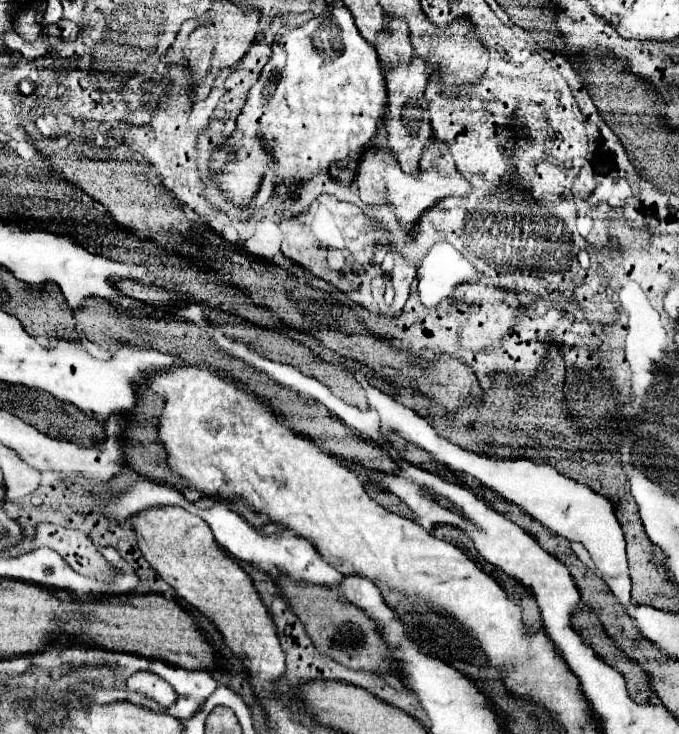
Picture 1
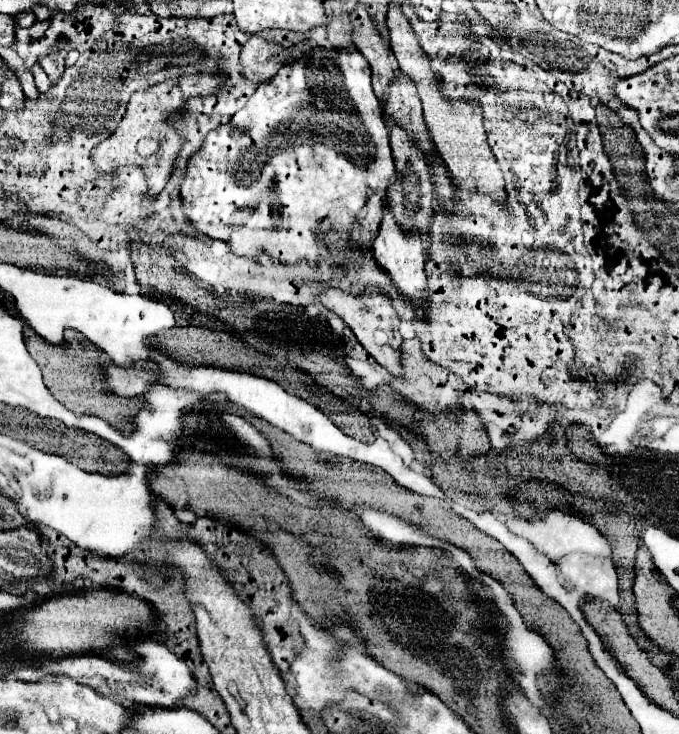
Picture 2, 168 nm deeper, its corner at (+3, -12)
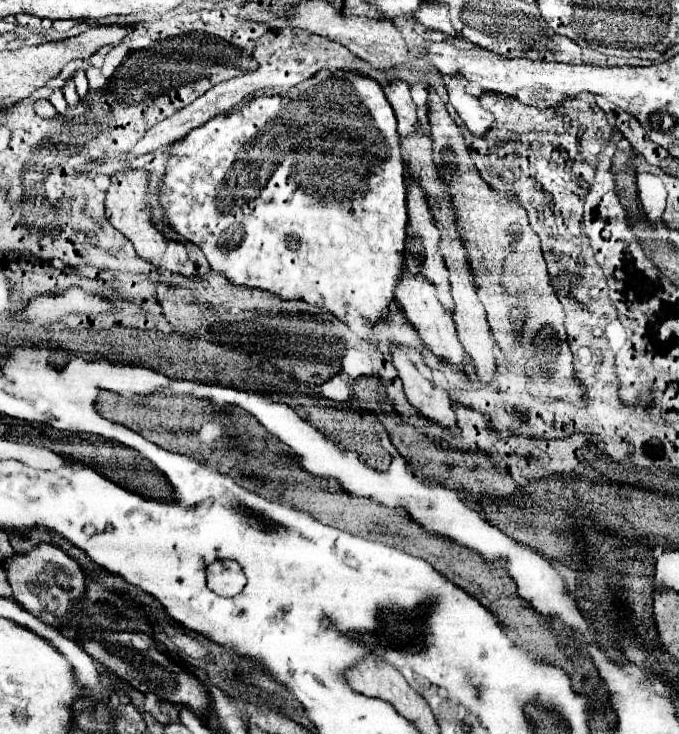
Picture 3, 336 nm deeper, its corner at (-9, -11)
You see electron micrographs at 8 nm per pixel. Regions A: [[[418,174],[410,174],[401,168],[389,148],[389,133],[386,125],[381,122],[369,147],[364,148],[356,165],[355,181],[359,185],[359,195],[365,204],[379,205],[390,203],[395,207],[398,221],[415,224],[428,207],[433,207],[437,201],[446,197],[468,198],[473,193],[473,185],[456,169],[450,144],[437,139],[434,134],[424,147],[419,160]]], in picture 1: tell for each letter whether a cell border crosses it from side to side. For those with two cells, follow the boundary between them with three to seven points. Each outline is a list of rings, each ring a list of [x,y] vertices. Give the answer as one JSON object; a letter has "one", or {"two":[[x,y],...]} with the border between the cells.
{"A":"one"}

